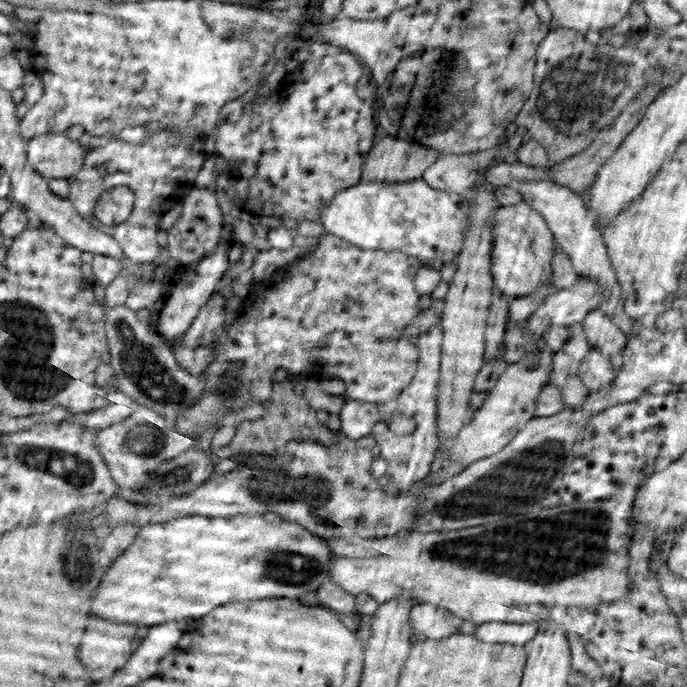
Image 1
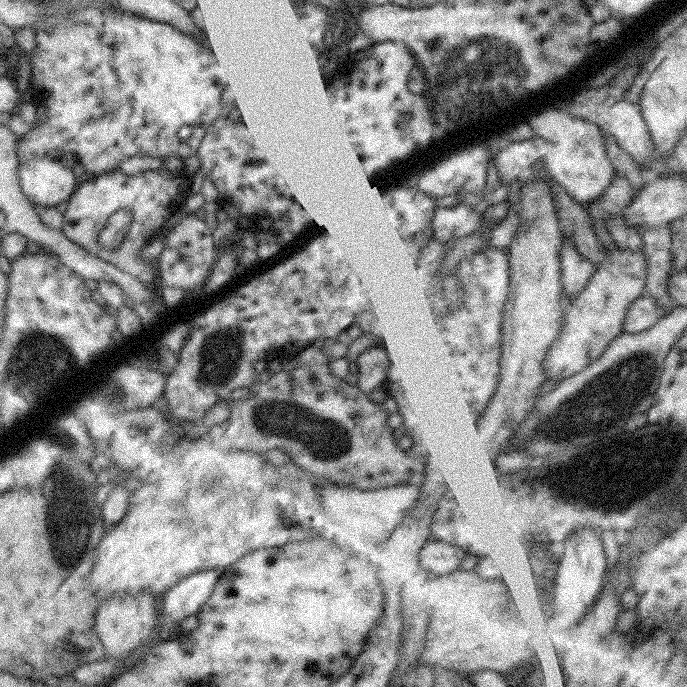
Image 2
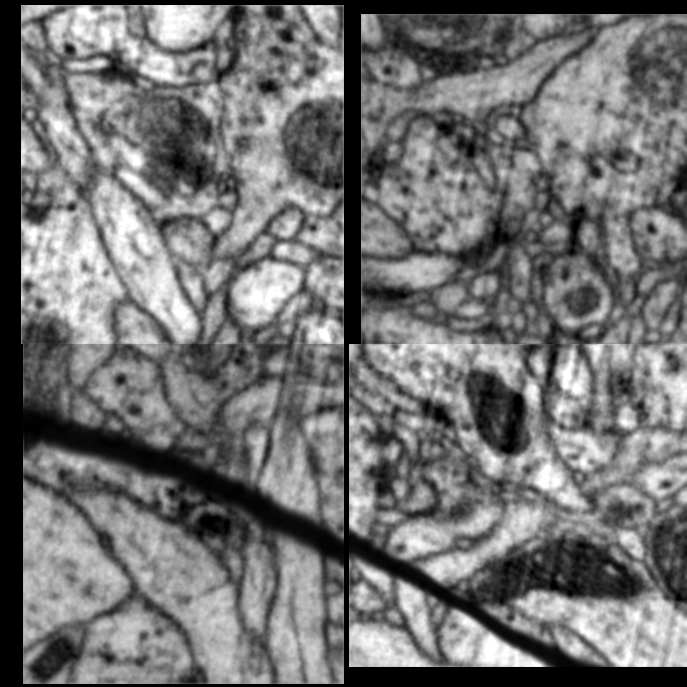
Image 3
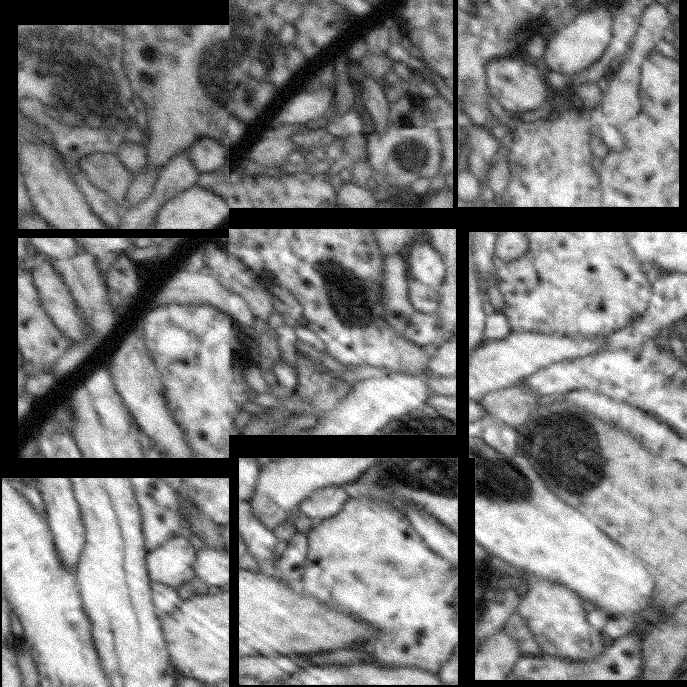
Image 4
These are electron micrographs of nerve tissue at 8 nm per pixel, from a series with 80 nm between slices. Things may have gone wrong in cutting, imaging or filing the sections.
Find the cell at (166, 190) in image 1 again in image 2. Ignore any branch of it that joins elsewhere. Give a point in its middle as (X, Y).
(152, 198)

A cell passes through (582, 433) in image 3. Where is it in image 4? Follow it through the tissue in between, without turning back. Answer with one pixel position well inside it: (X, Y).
(420, 328)

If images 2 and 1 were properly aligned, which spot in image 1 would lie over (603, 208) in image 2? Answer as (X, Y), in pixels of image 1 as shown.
(528, 298)

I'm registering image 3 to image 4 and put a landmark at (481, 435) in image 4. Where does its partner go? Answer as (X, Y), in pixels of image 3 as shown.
(610, 532)

